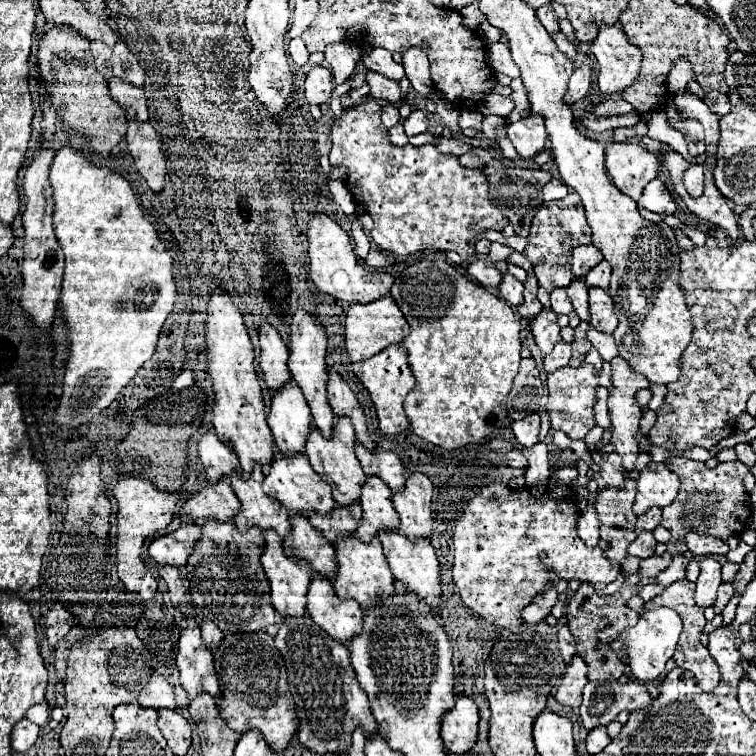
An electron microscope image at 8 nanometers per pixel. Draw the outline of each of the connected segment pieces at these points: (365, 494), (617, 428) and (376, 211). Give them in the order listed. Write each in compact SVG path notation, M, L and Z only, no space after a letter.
M367 476L365 484L361 486L361 508L363 518L359 522L359 528L355 530L357 538L363 542L369 542L381 528L393 528L399 526L399 514L393 508L391 502L391 488L375 476Z
M615 356L611 360L611 370L613 370L613 390L609 392L608 410L611 416L611 424L613 424L613 436L611 436L611 444L615 448L615 452L622 458L623 466L627 470L635 468L635 462L640 453L639 446L637 446L637 438L635 432L639 428L639 420L643 416L641 408L635 404L633 396L637 390L641 388L649 388L647 378L639 378L639 374L635 374L635 370L631 370L631 366L627 362L623 362L623 358Z
M367 100L359 106L349 108L343 114L343 118L333 124L331 142L333 142L329 152L331 166L347 168L345 184L349 192L355 196L357 204L363 206L365 212L373 218L375 226L371 230L371 238L381 250L387 250L399 256L423 252L425 248L453 250L464 262L469 262L474 259L475 242L481 230L485 228L503 230L509 224L509 220L493 206L487 190L487 178L483 176L481 170L461 168L457 156L441 154L433 144L425 144L419 148L413 148L411 144L407 144L405 148L393 146L389 142L387 128L381 122L381 104L377 100Z

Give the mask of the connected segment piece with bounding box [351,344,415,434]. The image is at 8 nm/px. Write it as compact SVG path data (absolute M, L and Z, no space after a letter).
M391 344L385 350L381 350L379 354L371 356L369 360L359 362L359 364L351 364L351 370L357 374L357 378L365 384L365 388L371 394L371 400L377 408L379 430L383 434L399 434L399 432L407 430L409 420L403 412L403 402L405 402L407 394L415 388L415 376L409 370L407 352L403 350L403 346L401 344Z

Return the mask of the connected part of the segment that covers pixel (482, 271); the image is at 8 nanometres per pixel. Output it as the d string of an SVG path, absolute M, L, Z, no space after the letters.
M485 256L473 260L473 262L467 266L467 274L469 274L473 280L477 280L479 284L489 286L489 288L497 288L499 282L501 282L501 272L499 272L499 270L495 268L495 264L493 264L489 258L485 258Z

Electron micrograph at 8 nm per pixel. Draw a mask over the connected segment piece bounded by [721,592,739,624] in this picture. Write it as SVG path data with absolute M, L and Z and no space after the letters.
M735 592L733 596L731 596L731 600L729 600L729 604L725 606L725 610L723 610L723 624L729 624L733 618L735 618L735 608L737 608L737 604L739 604L739 594Z

